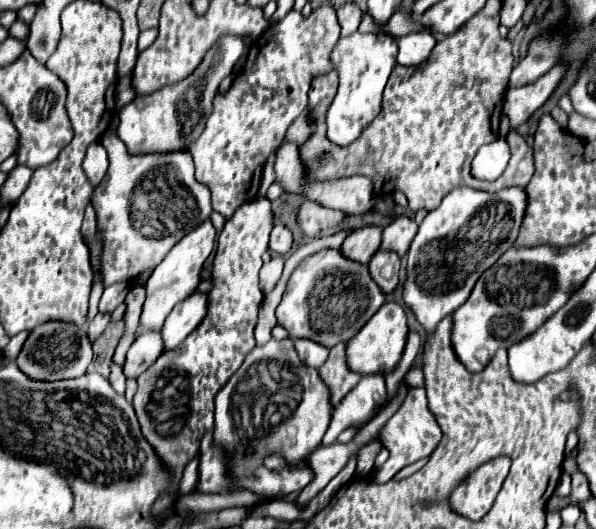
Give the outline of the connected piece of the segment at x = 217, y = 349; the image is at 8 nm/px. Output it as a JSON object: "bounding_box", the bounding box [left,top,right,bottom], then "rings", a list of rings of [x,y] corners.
{"bounding_box":[134,199,272,483],"rings":[[[254,199],[246,205],[242,205],[232,219],[226,221],[216,247],[214,257],[214,269],[212,279],[214,287],[208,293],[208,315],[202,319],[202,323],[182,341],[182,349],[174,349],[174,353],[162,351],[162,355],[138,377],[138,389],[134,395],[134,411],[142,429],[142,435],[150,445],[154,445],[154,451],[158,457],[162,457],[162,463],[172,473],[172,481],[178,483],[182,479],[182,469],[186,467],[186,461],[192,461],[198,453],[200,439],[206,431],[214,427],[214,397],[216,393],[226,385],[226,381],[236,373],[236,369],[242,365],[244,357],[250,349],[256,347],[254,341],[254,327],[258,319],[258,309],[264,299],[264,293],[258,287],[258,271],[262,267],[262,253],[268,251],[268,237],[272,231],[272,211],[268,199]]]}

